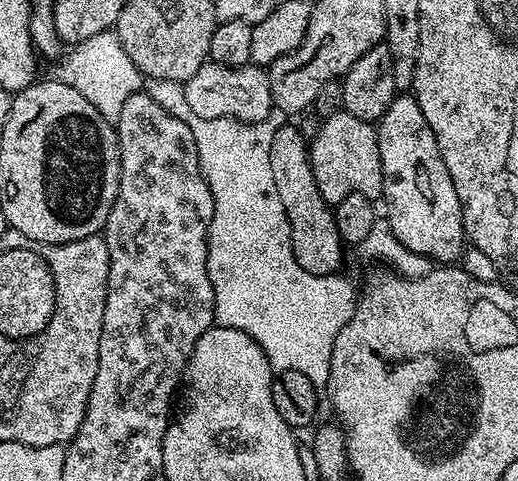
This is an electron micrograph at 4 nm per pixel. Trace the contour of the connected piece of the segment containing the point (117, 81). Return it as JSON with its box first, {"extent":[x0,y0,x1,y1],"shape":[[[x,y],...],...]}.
{"extent":[52,30,144,121],"shape":[[[117,30],[101,31],[96,37],[88,37],[84,42],[71,46],[60,61],[53,64],[52,77],[57,83],[68,85],[81,93],[104,118],[117,121],[120,109],[136,92],[143,90],[144,76],[132,65],[132,57],[124,51]]]}

